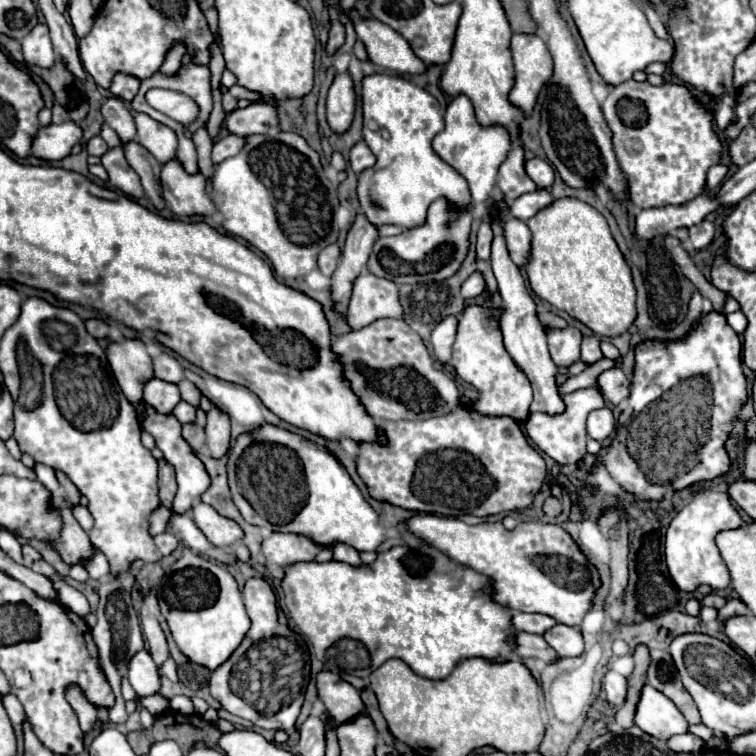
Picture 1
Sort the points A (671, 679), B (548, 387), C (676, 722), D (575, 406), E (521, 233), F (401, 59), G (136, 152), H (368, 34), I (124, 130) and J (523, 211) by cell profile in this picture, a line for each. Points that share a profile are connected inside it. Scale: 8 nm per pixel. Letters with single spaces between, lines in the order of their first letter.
A
B
C
D
E
F H
G
I
J

